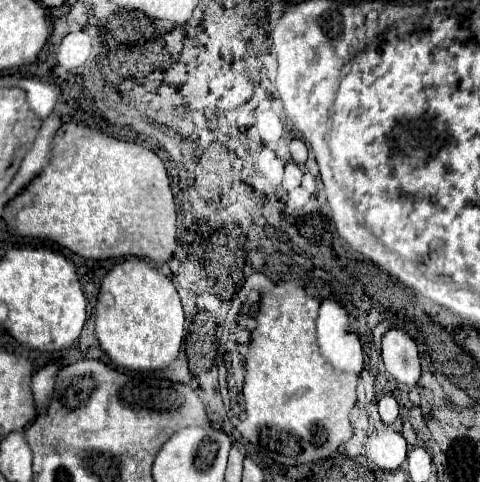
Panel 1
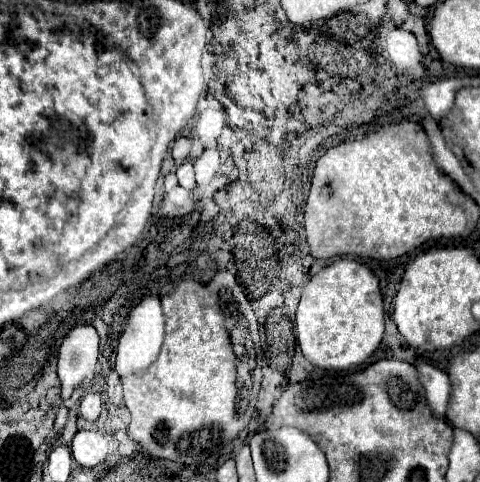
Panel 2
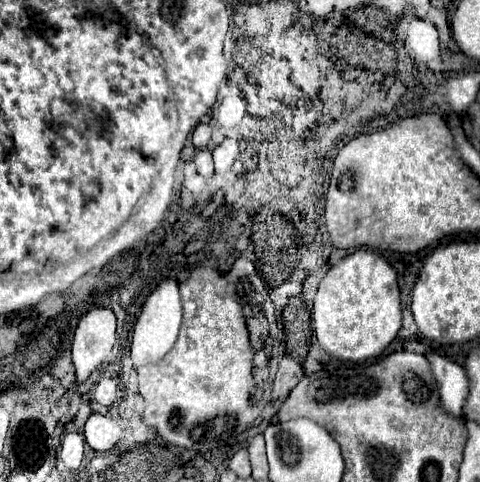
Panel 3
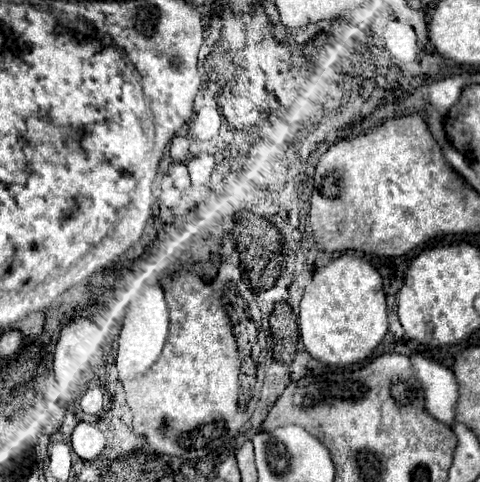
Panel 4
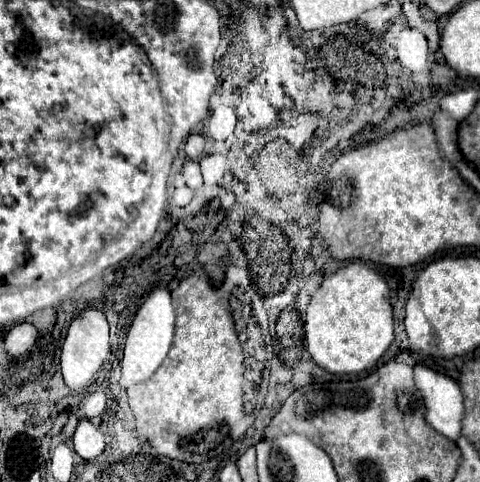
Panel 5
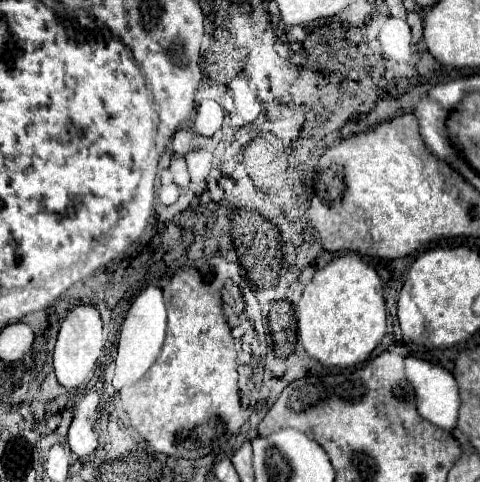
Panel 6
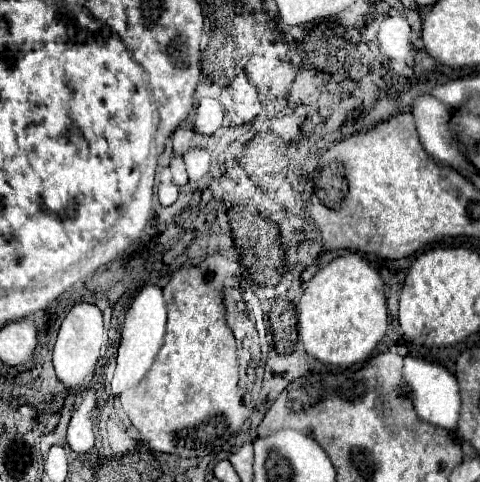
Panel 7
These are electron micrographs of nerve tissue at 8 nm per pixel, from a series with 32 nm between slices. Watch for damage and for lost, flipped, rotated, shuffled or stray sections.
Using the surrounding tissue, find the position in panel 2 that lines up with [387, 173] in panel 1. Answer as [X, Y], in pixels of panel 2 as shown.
[92, 173]

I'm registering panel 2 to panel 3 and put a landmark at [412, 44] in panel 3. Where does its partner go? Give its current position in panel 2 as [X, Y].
[389, 51]

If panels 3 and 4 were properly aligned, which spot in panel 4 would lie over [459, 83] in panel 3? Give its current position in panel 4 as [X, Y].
[439, 86]

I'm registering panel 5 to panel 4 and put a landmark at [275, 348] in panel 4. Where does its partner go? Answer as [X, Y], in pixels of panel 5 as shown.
[280, 356]

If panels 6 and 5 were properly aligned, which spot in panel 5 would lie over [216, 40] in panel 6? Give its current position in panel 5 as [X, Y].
[231, 43]

